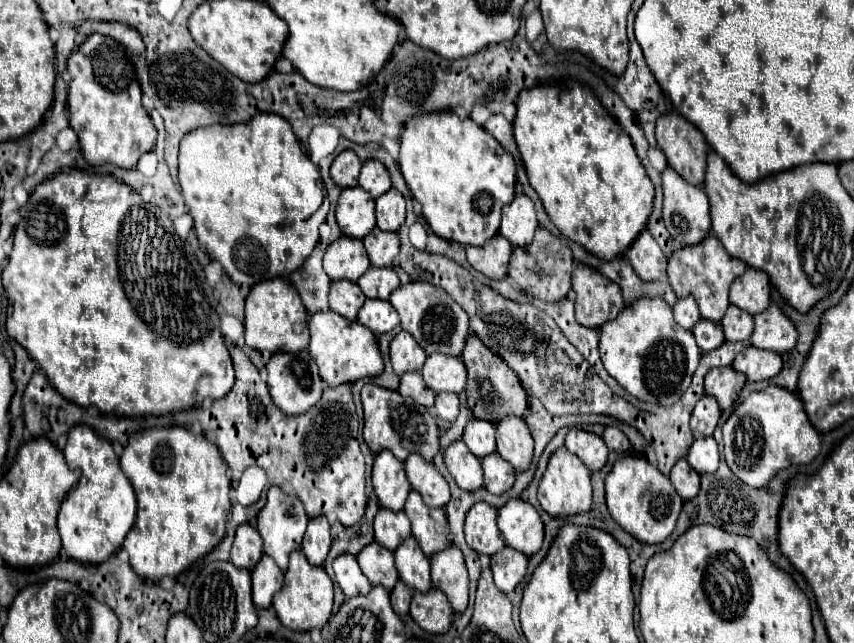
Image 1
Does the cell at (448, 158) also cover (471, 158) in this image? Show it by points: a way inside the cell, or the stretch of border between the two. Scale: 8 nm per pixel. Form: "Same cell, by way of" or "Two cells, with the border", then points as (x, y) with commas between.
Same cell, by way of (447, 159), (463, 163)

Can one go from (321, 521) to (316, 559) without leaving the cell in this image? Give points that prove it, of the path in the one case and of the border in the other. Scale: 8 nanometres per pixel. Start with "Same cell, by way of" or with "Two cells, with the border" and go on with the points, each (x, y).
Same cell, by way of (322, 553)

